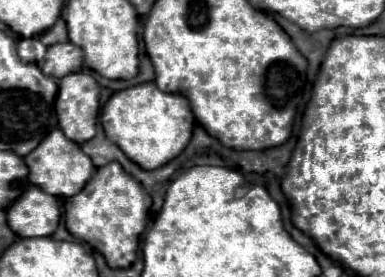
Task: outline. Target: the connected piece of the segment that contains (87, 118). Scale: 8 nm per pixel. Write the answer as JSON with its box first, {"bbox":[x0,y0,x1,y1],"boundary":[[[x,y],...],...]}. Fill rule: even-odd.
{"bbox":[56,73,100,143],"boundary":[[[70,73],[56,83],[56,113],[60,129],[74,143],[92,139],[96,135],[100,111],[100,85],[88,73]]]}

